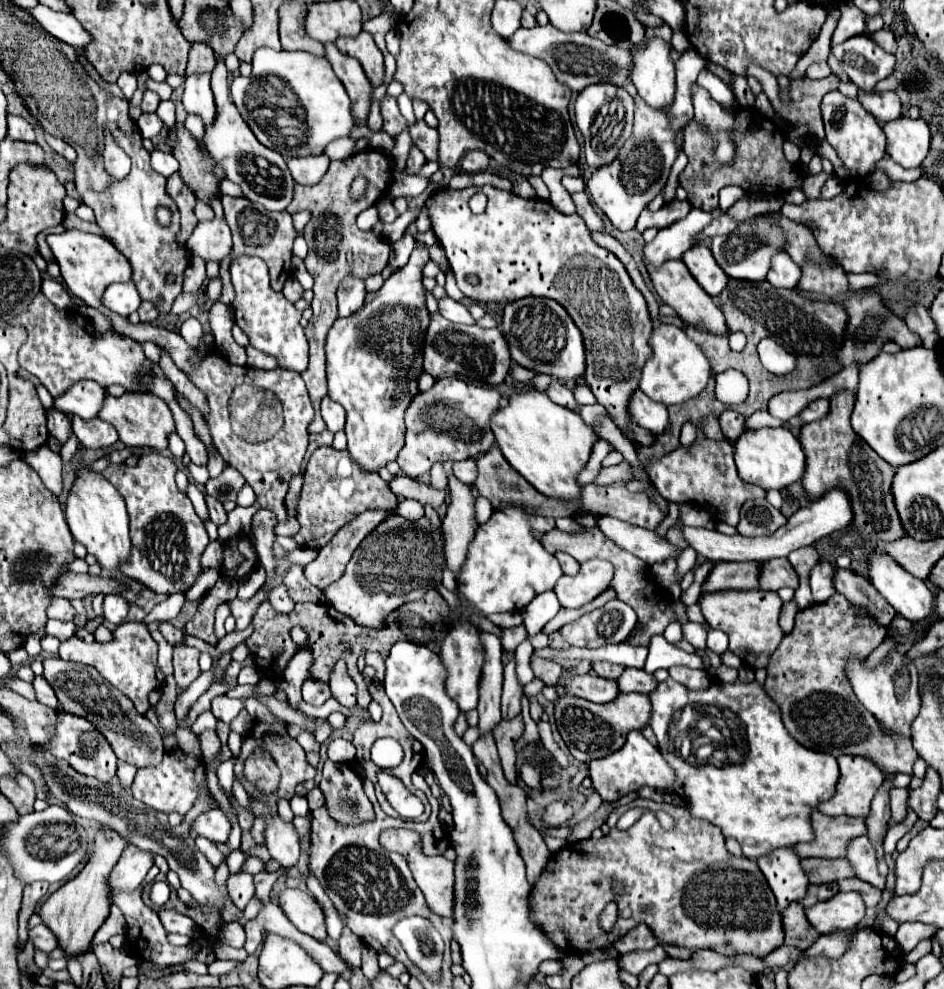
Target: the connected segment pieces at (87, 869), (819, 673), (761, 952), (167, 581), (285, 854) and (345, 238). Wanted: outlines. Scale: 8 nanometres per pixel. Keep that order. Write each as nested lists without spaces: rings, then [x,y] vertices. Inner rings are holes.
[[[100,828],[100,832],[94,838],[94,850],[86,862],[86,866],[80,870],[80,874],[72,880],[68,880],[60,890],[50,894],[50,898],[40,906],[38,914],[44,920],[46,926],[54,930],[58,936],[60,948],[66,950],[68,956],[80,954],[90,946],[92,936],[96,930],[104,924],[104,920],[110,914],[110,886],[108,886],[108,876],[116,862],[120,860],[122,850],[128,846],[128,840],[122,838],[118,832],[110,828]]]
[[[834,594],[828,598],[824,604],[812,604],[796,614],[796,624],[794,630],[784,636],[780,646],[774,650],[770,656],[770,662],[766,666],[768,676],[764,682],[764,692],[780,706],[782,712],[782,722],[788,730],[788,734],[802,746],[814,750],[814,752],[824,752],[832,754],[834,758],[838,756],[862,756],[872,760],[884,774],[912,774],[914,760],[918,754],[914,752],[910,742],[904,742],[904,738],[892,738],[892,734],[884,734],[880,726],[876,726],[876,718],[860,706],[846,674],[846,664],[848,660],[862,660],[866,658],[880,642],[886,638],[886,628],[878,626],[872,620],[858,620],[856,608],[842,596]]]
[[[636,798],[634,802],[630,802],[630,804],[626,804],[626,806],[620,806],[620,808],[616,808],[616,810],[612,810],[612,814],[608,816],[608,826],[610,826],[610,834],[608,836],[602,836],[600,840],[592,840],[592,838],[588,838],[588,840],[582,840],[582,842],[578,842],[578,844],[574,844],[574,846],[566,846],[564,850],[560,850],[558,854],[552,854],[552,862],[548,862],[548,874],[544,874],[544,882],[540,882],[540,890],[532,890],[532,896],[530,896],[530,906],[532,906],[532,920],[538,924],[538,926],[542,926],[544,928],[544,932],[552,938],[552,942],[558,946],[558,948],[562,948],[566,954],[582,954],[582,952],[586,952],[586,950],[596,950],[596,948],[608,948],[610,944],[612,944],[612,940],[616,938],[616,936],[622,936],[622,934],[626,934],[630,928],[634,928],[636,924],[646,924],[652,932],[654,932],[654,936],[656,938],[660,938],[660,940],[666,940],[666,942],[674,942],[674,944],[682,944],[682,946],[688,946],[688,948],[694,948],[694,950],[698,950],[698,948],[710,948],[710,950],[716,950],[716,952],[720,952],[720,954],[724,954],[724,956],[734,956],[734,954],[752,954],[752,956],[766,956],[766,954],[770,954],[774,948],[778,948],[778,946],[782,946],[782,940],[784,940],[784,936],[782,936],[782,930],[780,930],[780,912],[776,912],[776,900],[774,900],[774,894],[772,894],[772,890],[770,890],[770,886],[768,886],[768,882],[766,882],[766,878],[764,878],[764,874],[760,872],[760,868],[756,866],[756,860],[748,860],[748,858],[736,858],[736,856],[732,856],[728,850],[726,850],[726,846],[724,846],[724,836],[720,834],[720,828],[718,826],[712,826],[712,824],[708,824],[708,822],[700,822],[698,818],[692,818],[684,808],[676,808],[676,806],[668,806],[668,804],[658,804],[658,802],[654,802],[654,800],[642,800],[642,798]],[[636,806],[640,806],[642,810],[644,810],[644,814],[642,814],[642,818],[634,824],[634,826],[630,826],[628,830],[618,830],[616,828],[616,822],[618,822],[618,818],[626,812],[626,810],[630,810],[630,808],[636,808]],[[656,812],[666,812],[666,814],[670,814],[672,818],[674,818],[674,828],[672,830],[664,830],[662,826],[660,826],[660,822],[658,822],[658,818],[656,818]],[[612,878],[616,878],[616,880],[620,880],[622,884],[624,884],[624,894],[616,900],[614,896],[612,896],[612,890],[610,890],[610,880]],[[612,900],[616,900],[616,904],[618,904],[618,918],[616,918],[616,924],[614,924],[614,928],[612,930],[602,930],[600,928],[600,914],[602,914],[602,908],[606,908],[606,904],[608,902],[612,902]],[[644,906],[648,906],[650,908],[650,912],[644,912]]]
[[[148,454],[136,466],[112,464],[100,472],[124,498],[130,516],[132,558],[124,576],[138,580],[156,594],[188,592],[202,574],[200,556],[208,544],[204,522],[196,516],[192,502],[180,494],[174,482],[176,464],[162,454]]]
[[[250,798],[250,808],[252,808],[252,814],[264,820],[266,824],[264,838],[266,838],[266,848],[270,850],[272,858],[278,860],[284,870],[292,868],[300,856],[300,840],[298,840],[298,832],[294,824],[284,822],[278,812],[270,810],[264,802],[256,798]]]
[[[368,148],[364,152],[354,154],[348,160],[332,160],[330,170],[324,174],[324,178],[314,184],[314,186],[294,186],[294,200],[290,202],[290,206],[286,208],[290,214],[300,212],[300,210],[310,210],[312,218],[304,228],[304,240],[308,242],[308,256],[306,256],[306,268],[314,278],[314,300],[312,300],[312,310],[314,316],[310,318],[310,324],[306,328],[306,336],[310,342],[310,364],[308,368],[302,372],[302,378],[308,386],[308,394],[312,400],[312,406],[316,410],[316,420],[312,424],[320,424],[318,430],[324,430],[324,420],[320,416],[320,400],[326,396],[326,336],[328,330],[332,328],[334,320],[338,318],[338,310],[336,310],[336,290],[338,284],[346,278],[346,254],[352,254],[352,264],[348,266],[348,274],[356,276],[356,278],[368,278],[372,274],[382,272],[382,268],[388,264],[390,258],[390,244],[376,236],[374,232],[362,232],[356,226],[356,216],[374,206],[382,194],[386,192],[388,184],[392,178],[392,162],[390,156],[382,150],[374,150]],[[358,176],[366,176],[370,186],[368,192],[364,194],[364,198],[360,200],[352,200],[348,196],[348,186],[350,182]]]

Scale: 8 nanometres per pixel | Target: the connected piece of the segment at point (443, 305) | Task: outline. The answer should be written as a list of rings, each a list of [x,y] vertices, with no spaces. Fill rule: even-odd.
[[[444,296],[444,298],[438,300],[438,310],[440,310],[440,314],[442,314],[446,320],[450,320],[450,322],[474,324],[474,318],[472,318],[470,312],[466,310],[466,306],[460,304],[460,302],[456,302],[456,300],[452,300],[452,298],[448,298],[448,296]]]

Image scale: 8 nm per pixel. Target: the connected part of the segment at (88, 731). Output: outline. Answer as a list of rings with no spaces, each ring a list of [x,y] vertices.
[[[58,708],[58,718],[56,718],[56,734],[40,746],[42,750],[48,750],[54,758],[66,760],[76,772],[84,776],[92,776],[100,780],[102,784],[108,784],[116,776],[116,754],[110,746],[110,742],[100,734],[86,718],[66,714],[62,708]]]

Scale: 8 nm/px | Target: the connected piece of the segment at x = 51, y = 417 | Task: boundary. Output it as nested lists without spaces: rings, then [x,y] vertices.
[[[50,408],[50,410],[46,412],[46,418],[48,418],[48,432],[50,432],[60,444],[68,442],[68,438],[72,436],[70,420],[68,420],[64,414],[60,414],[58,410],[54,410],[54,408]]]

